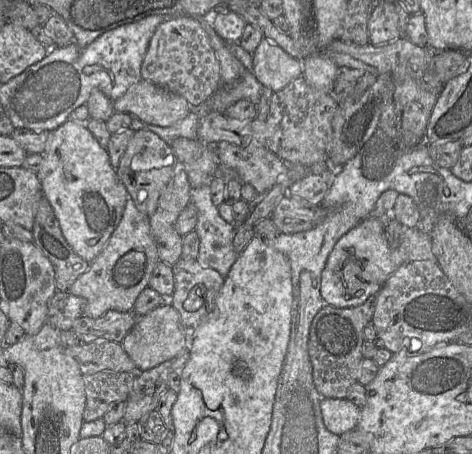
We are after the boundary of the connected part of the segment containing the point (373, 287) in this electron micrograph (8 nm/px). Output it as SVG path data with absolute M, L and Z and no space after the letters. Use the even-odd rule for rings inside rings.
M367 217L344 234L335 244L321 274L320 293L326 305L337 308L351 308L363 304L370 296L376 295L386 280L403 264L408 256L402 245L391 249L387 243L385 226L376 217Z

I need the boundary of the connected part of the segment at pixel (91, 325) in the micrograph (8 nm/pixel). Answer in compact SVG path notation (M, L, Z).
M108 310L99 318L81 316L73 323L71 330L81 343L95 340L108 340L121 343L127 333L133 328L137 318L134 311L119 312Z

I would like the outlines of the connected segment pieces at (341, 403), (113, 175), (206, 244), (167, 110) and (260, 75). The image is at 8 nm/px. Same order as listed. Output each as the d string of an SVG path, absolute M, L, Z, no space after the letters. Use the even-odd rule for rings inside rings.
M324 398L320 409L326 429L333 434L341 436L358 425L360 409L347 399Z
M68 119L61 126L49 133L42 163L37 172L42 193L49 201L59 222L63 237L82 259L91 263L103 250L110 236L118 226L125 208L128 192L119 179L116 169L109 161L105 148L101 147L86 127L86 122Z
M210 185L191 189L191 203L197 210L195 231L200 240L197 261L203 267L215 269L225 278L238 257L233 247L236 224L228 223L220 216L218 207L211 199Z
M141 79L113 103L115 112L128 113L142 122L160 127L169 127L184 119L190 113L190 104L185 98Z
M265 37L252 56L253 73L267 91L279 91L302 76L301 60L294 58Z

